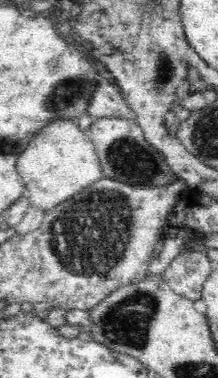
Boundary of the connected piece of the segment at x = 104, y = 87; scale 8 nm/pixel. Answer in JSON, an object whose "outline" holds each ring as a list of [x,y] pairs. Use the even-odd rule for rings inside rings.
{"outline":[[[101,78],[97,92],[93,94],[93,100],[89,104],[88,114],[95,119],[100,118],[124,118],[137,122],[137,113],[129,107],[129,103],[121,94],[116,84],[111,84],[105,78]]]}

